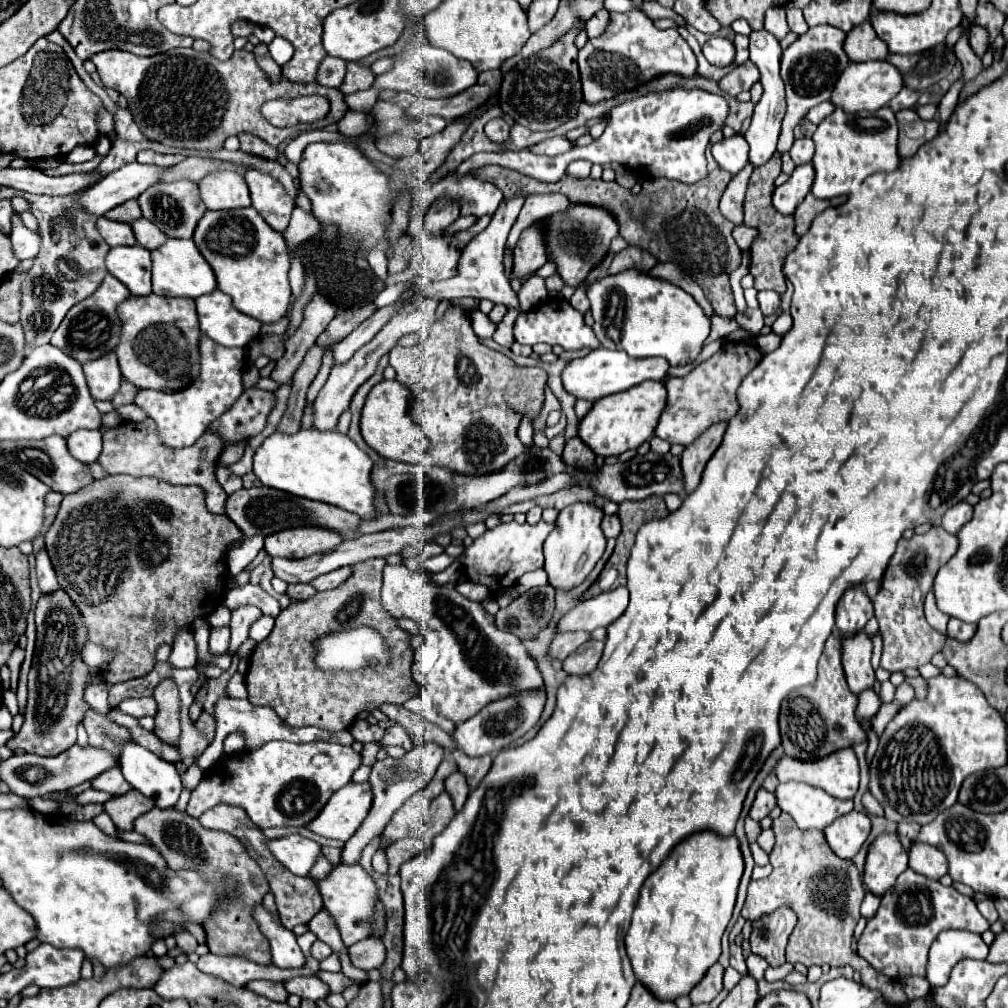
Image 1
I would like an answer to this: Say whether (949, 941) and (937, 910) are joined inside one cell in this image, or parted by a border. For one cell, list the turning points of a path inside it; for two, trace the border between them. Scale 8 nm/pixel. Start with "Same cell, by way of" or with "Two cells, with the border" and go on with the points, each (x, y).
Two cells, with the border (925, 977), (930, 946), (932, 945), (932, 942), (934, 942), (934, 940), (941, 933), (943, 933), (943, 931), (967, 930), (981, 935)

